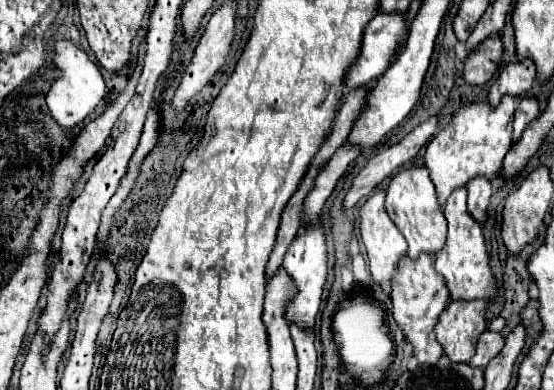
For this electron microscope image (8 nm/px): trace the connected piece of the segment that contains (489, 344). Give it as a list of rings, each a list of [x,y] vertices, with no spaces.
[[[485,331],[481,337],[479,337],[479,343],[477,343],[477,351],[473,355],[473,359],[469,361],[469,365],[473,367],[485,367],[497,353],[501,353],[505,345],[505,337],[495,333],[495,331]]]

